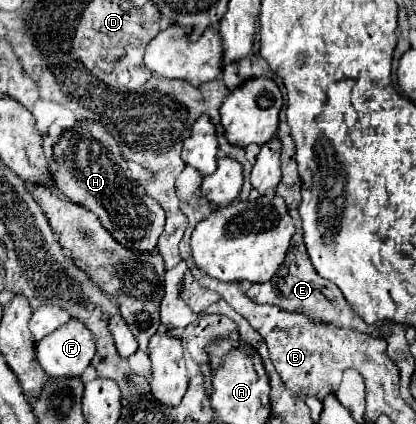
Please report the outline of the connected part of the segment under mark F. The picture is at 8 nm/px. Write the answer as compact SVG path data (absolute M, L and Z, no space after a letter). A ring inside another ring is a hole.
M68 320L52 336L36 342L36 358L50 376L80 376L96 352L92 332L80 320Z

